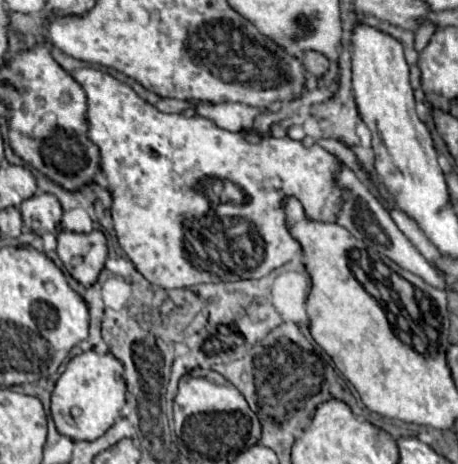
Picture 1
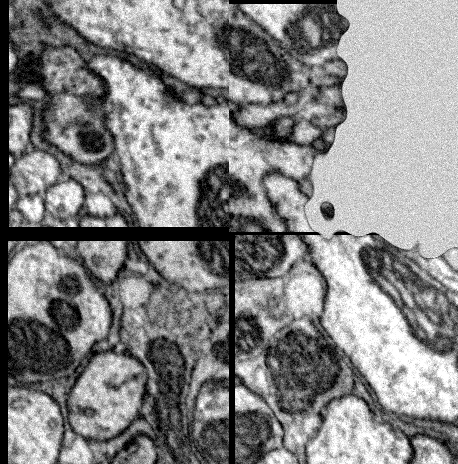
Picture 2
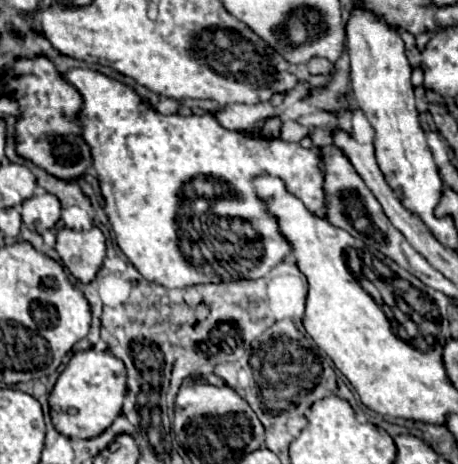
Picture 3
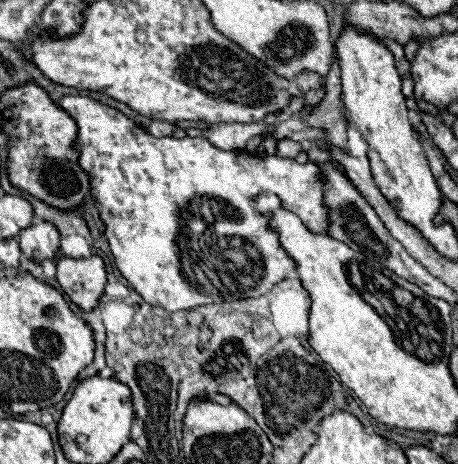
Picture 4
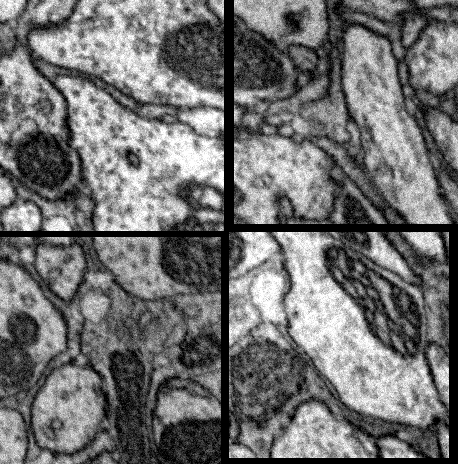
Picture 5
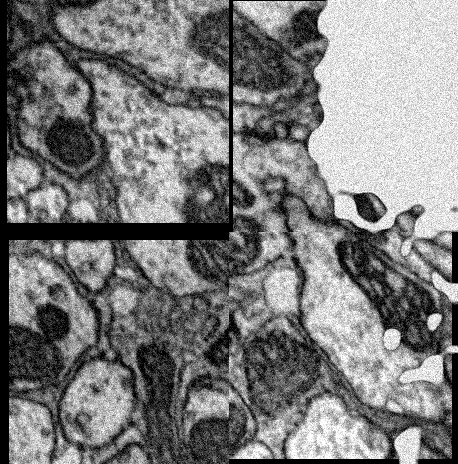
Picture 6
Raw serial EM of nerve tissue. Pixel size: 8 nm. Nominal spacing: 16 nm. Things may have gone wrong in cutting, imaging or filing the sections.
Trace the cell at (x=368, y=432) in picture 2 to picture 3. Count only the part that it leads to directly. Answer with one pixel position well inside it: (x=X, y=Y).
(x=337, y=461)

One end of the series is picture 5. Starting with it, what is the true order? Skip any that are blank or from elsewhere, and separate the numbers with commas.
5, 1, 6, 4, 3, 2

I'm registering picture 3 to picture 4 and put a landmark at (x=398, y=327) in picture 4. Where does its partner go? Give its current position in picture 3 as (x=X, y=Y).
(x=395, y=316)

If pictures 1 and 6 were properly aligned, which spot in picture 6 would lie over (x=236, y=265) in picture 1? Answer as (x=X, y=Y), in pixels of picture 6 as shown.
(x=230, y=259)

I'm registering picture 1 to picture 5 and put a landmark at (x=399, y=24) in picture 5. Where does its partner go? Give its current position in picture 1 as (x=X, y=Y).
(x=411, y=28)

